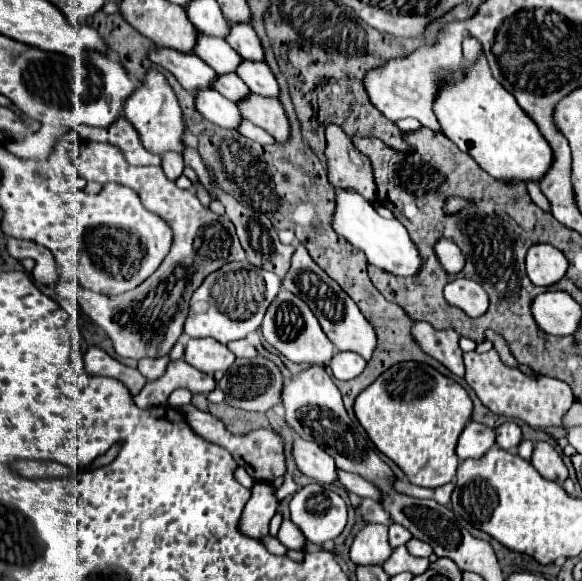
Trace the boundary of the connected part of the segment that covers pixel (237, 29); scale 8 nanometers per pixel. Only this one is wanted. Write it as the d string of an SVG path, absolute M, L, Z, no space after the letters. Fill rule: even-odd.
M232 24L232 32L226 40L244 60L264 62L264 48L250 24Z

